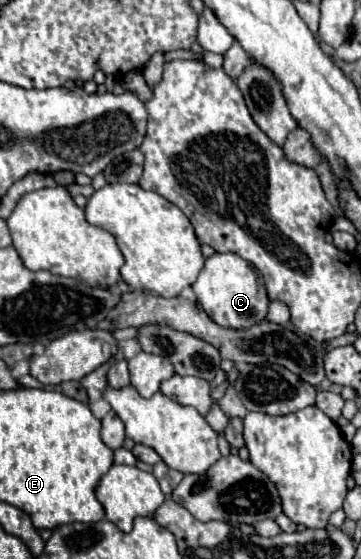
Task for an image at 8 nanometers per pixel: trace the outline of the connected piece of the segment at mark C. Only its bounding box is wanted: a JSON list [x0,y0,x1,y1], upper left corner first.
[192,254,270,330]

